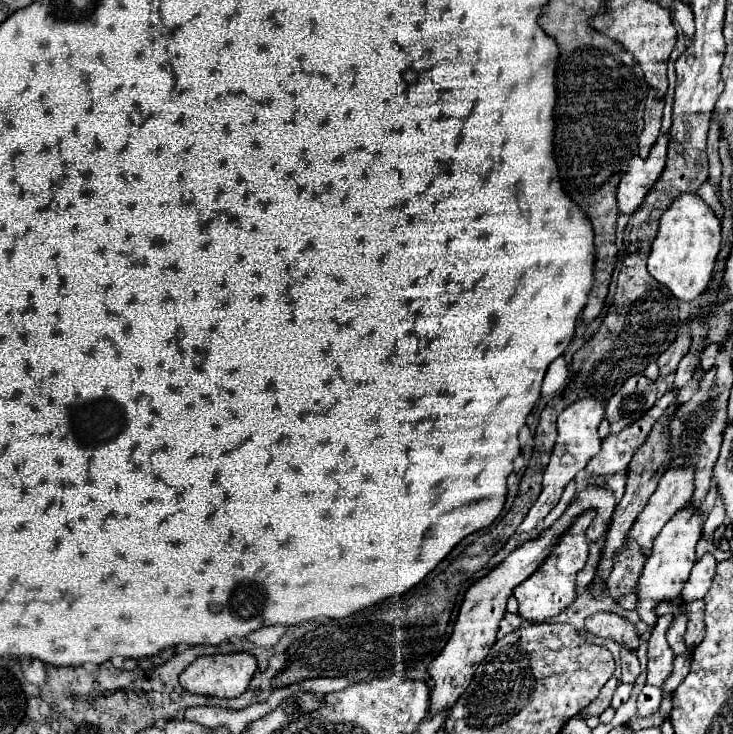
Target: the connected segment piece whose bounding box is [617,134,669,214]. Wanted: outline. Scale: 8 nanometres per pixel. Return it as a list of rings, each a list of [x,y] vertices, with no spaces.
[[[661,134],[647,158],[641,158],[639,154],[635,154],[629,160],[629,168],[623,174],[617,188],[619,214],[633,214],[641,206],[641,202],[645,200],[645,194],[649,192],[649,188],[655,184],[661,170],[665,168],[667,142],[669,142],[667,136]]]

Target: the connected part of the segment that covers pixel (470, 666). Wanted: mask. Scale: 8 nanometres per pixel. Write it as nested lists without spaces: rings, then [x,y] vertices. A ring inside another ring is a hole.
[[[589,486],[587,490],[583,490],[579,494],[579,500],[575,500],[575,502],[571,502],[568,505],[563,515],[551,528],[543,530],[537,538],[533,538],[533,540],[525,542],[523,546],[519,546],[517,550],[513,550],[497,568],[493,568],[485,578],[477,580],[465,592],[465,598],[463,598],[463,604],[459,608],[459,616],[455,620],[455,628],[451,632],[451,638],[445,644],[445,648],[441,650],[441,654],[437,654],[437,658],[427,668],[429,676],[435,682],[435,686],[431,688],[431,706],[429,706],[429,712],[449,712],[451,706],[461,696],[461,692],[465,692],[465,688],[469,686],[469,682],[475,676],[477,666],[489,654],[491,646],[497,640],[495,634],[497,634],[497,628],[499,628],[499,620],[505,614],[505,604],[507,604],[507,598],[511,596],[513,588],[517,584],[521,584],[525,578],[529,578],[537,570],[537,566],[549,556],[551,548],[557,544],[557,540],[563,535],[563,532],[567,531],[571,522],[583,510],[595,508],[597,516],[595,516],[595,520],[589,526],[589,540],[597,542],[597,540],[601,540],[607,534],[607,530],[611,526],[611,516],[613,516],[615,506],[617,506],[617,500],[615,500],[615,496],[611,492],[607,492],[607,490],[599,488],[599,486]]]

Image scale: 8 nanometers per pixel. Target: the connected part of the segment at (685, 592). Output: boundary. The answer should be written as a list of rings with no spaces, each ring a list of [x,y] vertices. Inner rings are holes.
[[[707,552],[699,562],[695,562],[689,580],[685,582],[683,590],[681,590],[681,600],[683,602],[691,602],[697,598],[703,598],[711,586],[711,578],[715,574],[715,566],[717,560],[711,552]]]

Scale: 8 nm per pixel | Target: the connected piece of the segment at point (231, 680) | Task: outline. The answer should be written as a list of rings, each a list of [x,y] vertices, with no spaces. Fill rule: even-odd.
[[[247,652],[203,656],[203,658],[195,660],[191,666],[187,666],[181,672],[179,682],[191,694],[219,696],[219,698],[237,698],[237,696],[241,696],[247,690],[251,678],[255,674],[255,670],[257,670],[257,660],[251,654],[247,654]]]

